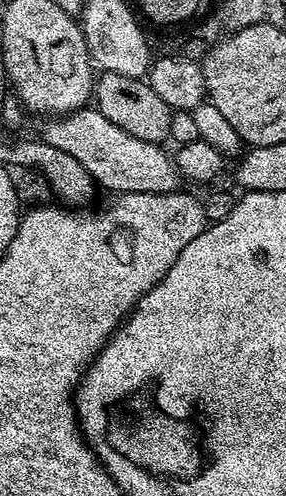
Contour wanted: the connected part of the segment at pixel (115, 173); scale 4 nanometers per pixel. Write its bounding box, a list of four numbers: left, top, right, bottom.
[40,107,179,194]

